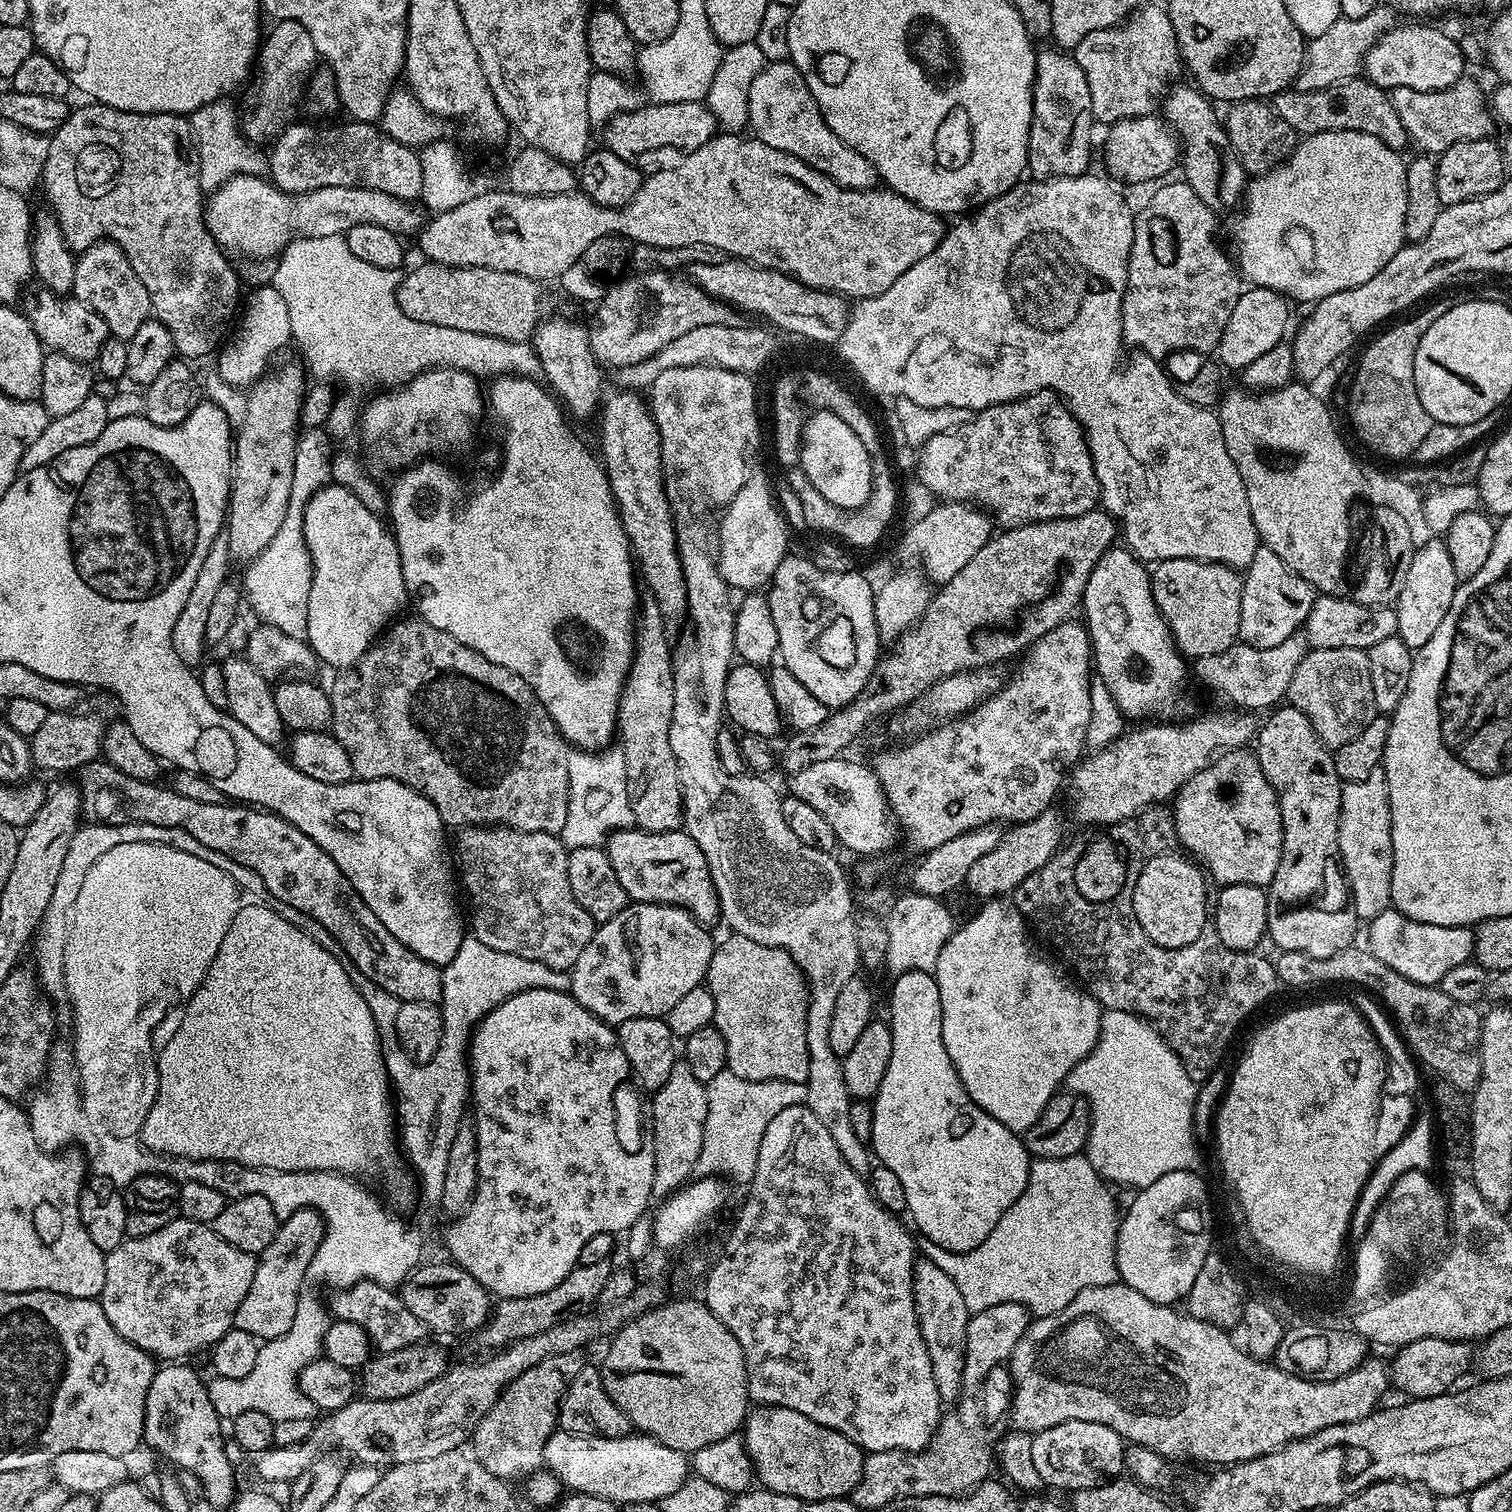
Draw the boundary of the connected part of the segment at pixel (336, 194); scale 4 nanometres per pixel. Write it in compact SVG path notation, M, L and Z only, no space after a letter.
M239 175L227 180L207 197L204 222L208 233L225 253L233 257L249 256L252 262L264 262L269 259L267 256L275 257L283 252L294 238L344 236L354 226L363 224L386 226L386 230L397 234L416 234L426 223L426 212L419 203L382 194L382 190L326 186L313 192L293 194L283 192L263 175Z

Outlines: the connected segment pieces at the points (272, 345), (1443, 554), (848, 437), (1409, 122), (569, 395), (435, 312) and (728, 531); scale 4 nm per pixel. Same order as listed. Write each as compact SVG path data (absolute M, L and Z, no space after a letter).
M262 284L245 297L240 324L225 339L218 358L219 379L237 388L248 388L265 375L268 360L291 341L290 316L282 294L271 284Z
M1428 538L1419 545L1410 562L1410 570L1406 570L1406 583L1402 586L1402 594L1398 594L1395 602L1398 626L1396 635L1406 646L1419 650L1434 638L1434 630L1438 630L1442 618L1446 618L1446 610L1450 610L1450 602L1454 602L1454 594L1458 581L1454 574L1454 562L1450 562L1450 550L1443 539Z
M823 410L813 411L805 419L800 442L800 469L804 471L806 478L810 478L814 490L818 490L822 498L834 502L834 506L849 510L861 509L867 505L871 492L872 457L868 455L866 446L862 446L862 438L858 438L858 434L854 434L854 430L850 430L850 426L846 426L846 422L838 418L838 414Z
M1471 78L1459 80L1446 90L1419 92L1409 88L1393 88L1390 92L1392 105L1406 126L1409 141L1417 144L1424 154L1444 152L1454 142L1463 140L1487 140L1493 135L1494 117L1486 103L1486 92L1479 88Z
M552 320L546 324L539 329L538 339L534 344L541 362L543 377L548 378L547 383L573 417L588 416L592 411L595 413L602 404L602 395L600 396L602 368L591 352L589 329L585 325L583 328L576 320Z
M423 263L400 277L396 297L406 318L434 326L450 326L470 334L497 336L503 340L533 339L541 323L541 285L537 281L522 274L489 268L451 268L445 264Z
M749 475L748 480L738 494L723 509L724 517L718 527L718 567L720 576L727 582L729 589L760 590L771 581L772 575L778 570L785 556L789 555L788 524L782 513L776 509L776 500L772 497L772 488L764 476Z

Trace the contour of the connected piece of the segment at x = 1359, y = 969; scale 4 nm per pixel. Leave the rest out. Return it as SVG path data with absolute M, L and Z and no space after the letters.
M1353 946L1338 950L1338 954L1330 954L1330 958L1310 958L1301 952L1280 952L1275 957L1276 979L1281 985L1289 984L1292 988L1308 988L1311 984L1348 984L1357 989L1369 992L1386 1009L1388 1016L1394 1021L1404 1043L1410 1049L1411 1055L1415 1057L1421 1065L1433 1068L1437 1077L1443 1078L1448 1083L1468 1094L1475 1088L1482 1062L1480 1061L1480 1022L1481 1013L1473 1005L1454 1002L1454 998L1442 994L1439 986L1430 984L1419 984L1410 982L1398 974L1398 970L1390 970L1386 962L1378 962L1374 954L1369 952L1367 947Z

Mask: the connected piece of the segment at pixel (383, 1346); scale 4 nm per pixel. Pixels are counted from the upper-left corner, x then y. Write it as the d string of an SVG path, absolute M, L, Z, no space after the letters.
M359 1280L348 1288L337 1288L331 1293L330 1312L335 1319L354 1322L366 1330L368 1339L381 1353L402 1350L406 1346L414 1346L425 1339L426 1329L406 1306L403 1295L399 1291L382 1286L373 1280Z

